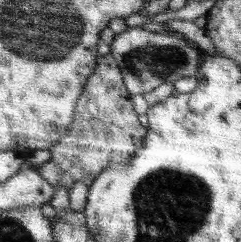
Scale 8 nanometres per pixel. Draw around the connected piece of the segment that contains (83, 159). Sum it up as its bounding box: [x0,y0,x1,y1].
[35,53,147,192]

